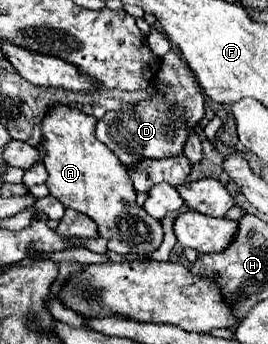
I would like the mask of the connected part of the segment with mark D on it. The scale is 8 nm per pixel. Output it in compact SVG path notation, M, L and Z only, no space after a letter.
M169 50L157 74L157 80L169 84L159 88L167 100L163 102L141 102L139 106L123 106L117 112L107 112L95 124L95 138L101 140L123 164L131 164L143 158L167 158L183 152L183 142L187 140L187 130L203 118L203 92L181 56Z

